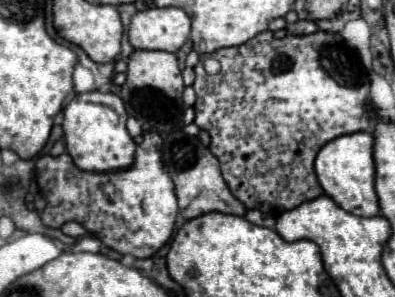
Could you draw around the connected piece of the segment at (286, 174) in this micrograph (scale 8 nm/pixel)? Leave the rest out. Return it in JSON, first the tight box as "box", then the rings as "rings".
{"box":[194,31,372,217],"rings":[[[264,31],[244,45],[202,55],[200,61],[208,57],[218,59],[222,69],[216,75],[208,75],[202,63],[194,67],[194,123],[210,133],[210,151],[220,161],[222,177],[230,187],[230,193],[240,199],[246,209],[258,209],[272,217],[280,217],[284,211],[320,197],[322,187],[314,173],[316,153],[336,137],[368,129],[372,119],[368,71],[358,53],[336,41],[332,33],[324,31],[304,37],[288,35],[282,39],[274,39],[270,31]]]}

